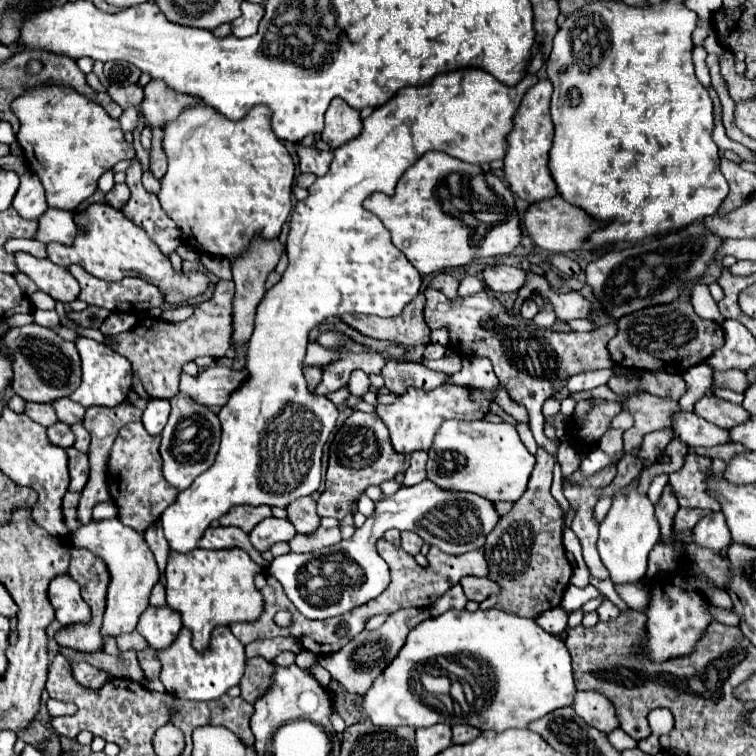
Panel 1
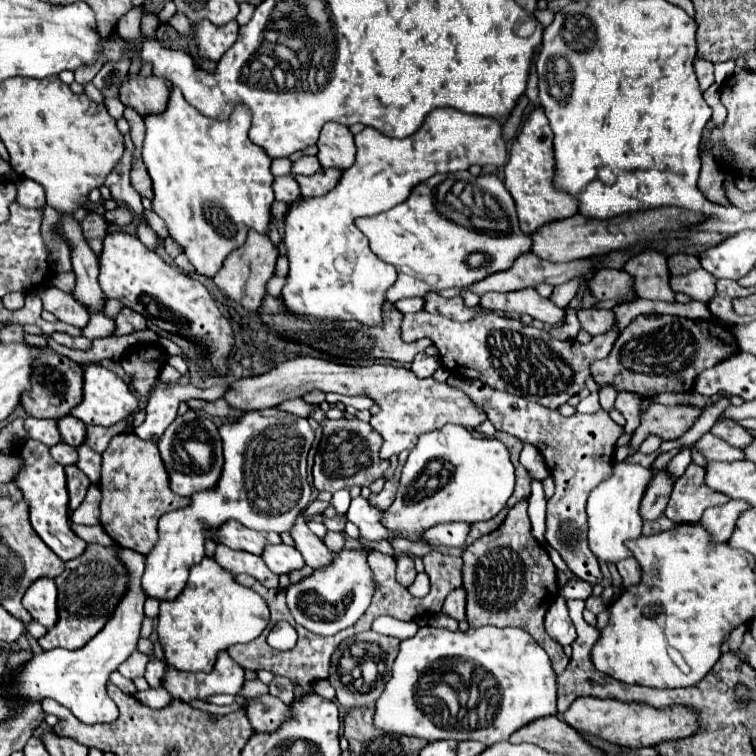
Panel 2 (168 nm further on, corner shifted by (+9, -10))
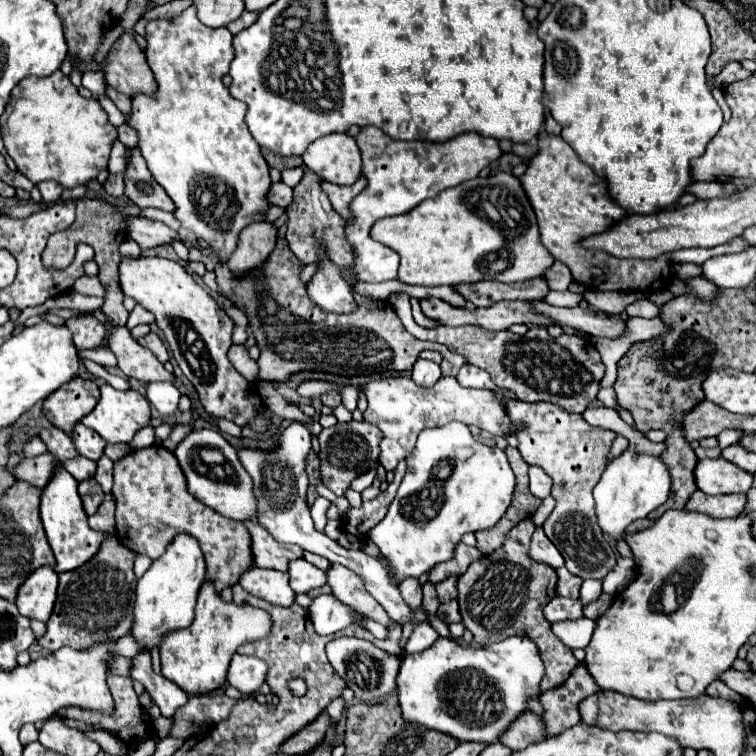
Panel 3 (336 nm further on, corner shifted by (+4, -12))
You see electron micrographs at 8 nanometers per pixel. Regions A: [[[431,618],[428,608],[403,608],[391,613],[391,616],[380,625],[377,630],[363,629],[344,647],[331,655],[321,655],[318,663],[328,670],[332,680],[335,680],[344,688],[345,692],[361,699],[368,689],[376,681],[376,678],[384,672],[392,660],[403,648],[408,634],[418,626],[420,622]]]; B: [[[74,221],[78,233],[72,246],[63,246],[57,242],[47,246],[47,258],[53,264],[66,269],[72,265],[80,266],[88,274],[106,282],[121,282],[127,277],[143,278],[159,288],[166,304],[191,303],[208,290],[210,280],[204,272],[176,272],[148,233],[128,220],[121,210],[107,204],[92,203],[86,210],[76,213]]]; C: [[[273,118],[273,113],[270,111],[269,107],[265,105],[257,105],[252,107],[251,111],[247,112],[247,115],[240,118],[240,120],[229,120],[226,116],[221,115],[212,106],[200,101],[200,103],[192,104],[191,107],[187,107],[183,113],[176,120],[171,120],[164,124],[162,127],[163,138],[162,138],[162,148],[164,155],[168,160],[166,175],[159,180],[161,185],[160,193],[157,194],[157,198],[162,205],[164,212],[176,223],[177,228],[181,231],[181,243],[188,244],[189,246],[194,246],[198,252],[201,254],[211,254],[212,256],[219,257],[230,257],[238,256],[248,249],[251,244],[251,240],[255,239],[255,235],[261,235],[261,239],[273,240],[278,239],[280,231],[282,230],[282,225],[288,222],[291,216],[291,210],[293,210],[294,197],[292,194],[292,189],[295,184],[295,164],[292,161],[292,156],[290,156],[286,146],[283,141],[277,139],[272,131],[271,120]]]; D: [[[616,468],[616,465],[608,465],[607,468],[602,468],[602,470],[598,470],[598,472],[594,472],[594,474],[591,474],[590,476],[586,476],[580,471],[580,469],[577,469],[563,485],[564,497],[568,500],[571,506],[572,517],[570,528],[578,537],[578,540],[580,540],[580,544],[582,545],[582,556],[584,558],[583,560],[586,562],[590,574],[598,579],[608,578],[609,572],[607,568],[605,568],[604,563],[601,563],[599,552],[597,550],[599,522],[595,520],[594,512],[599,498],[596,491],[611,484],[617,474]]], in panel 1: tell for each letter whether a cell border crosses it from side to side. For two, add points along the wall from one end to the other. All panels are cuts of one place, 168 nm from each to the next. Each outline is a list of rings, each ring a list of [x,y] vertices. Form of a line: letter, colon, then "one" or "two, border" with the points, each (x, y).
A: one
B: one
C: one
D: one

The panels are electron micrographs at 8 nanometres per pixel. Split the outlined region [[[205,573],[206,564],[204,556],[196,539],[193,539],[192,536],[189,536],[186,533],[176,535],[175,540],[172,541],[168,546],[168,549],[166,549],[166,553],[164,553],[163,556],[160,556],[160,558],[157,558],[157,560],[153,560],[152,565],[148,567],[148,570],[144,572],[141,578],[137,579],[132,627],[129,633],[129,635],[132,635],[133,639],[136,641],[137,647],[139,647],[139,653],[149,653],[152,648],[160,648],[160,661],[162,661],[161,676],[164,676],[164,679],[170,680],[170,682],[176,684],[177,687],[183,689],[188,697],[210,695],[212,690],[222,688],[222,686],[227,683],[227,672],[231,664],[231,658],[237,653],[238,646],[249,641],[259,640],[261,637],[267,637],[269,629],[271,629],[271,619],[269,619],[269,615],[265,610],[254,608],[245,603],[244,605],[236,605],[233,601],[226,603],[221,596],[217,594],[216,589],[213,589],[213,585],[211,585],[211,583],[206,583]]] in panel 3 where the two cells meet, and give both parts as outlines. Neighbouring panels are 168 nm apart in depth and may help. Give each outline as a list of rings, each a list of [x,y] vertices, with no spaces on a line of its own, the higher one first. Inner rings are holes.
[[[186,533],[176,535],[166,553],[137,579],[133,605],[132,627],[129,635],[139,647],[139,653],[158,648],[170,632],[189,628],[194,622],[198,593],[205,581],[206,564],[196,539]]]
[[[204,581],[198,593],[192,625],[189,628],[168,633],[159,646],[160,661],[162,661],[161,676],[183,689],[188,697],[210,695],[212,690],[218,690],[227,683],[231,658],[237,653],[238,646],[249,641],[259,640],[261,637],[267,637],[269,629],[271,629],[271,619],[265,610],[245,603],[244,605],[236,605],[233,601],[226,603],[217,594],[216,589],[213,589],[213,585]]]

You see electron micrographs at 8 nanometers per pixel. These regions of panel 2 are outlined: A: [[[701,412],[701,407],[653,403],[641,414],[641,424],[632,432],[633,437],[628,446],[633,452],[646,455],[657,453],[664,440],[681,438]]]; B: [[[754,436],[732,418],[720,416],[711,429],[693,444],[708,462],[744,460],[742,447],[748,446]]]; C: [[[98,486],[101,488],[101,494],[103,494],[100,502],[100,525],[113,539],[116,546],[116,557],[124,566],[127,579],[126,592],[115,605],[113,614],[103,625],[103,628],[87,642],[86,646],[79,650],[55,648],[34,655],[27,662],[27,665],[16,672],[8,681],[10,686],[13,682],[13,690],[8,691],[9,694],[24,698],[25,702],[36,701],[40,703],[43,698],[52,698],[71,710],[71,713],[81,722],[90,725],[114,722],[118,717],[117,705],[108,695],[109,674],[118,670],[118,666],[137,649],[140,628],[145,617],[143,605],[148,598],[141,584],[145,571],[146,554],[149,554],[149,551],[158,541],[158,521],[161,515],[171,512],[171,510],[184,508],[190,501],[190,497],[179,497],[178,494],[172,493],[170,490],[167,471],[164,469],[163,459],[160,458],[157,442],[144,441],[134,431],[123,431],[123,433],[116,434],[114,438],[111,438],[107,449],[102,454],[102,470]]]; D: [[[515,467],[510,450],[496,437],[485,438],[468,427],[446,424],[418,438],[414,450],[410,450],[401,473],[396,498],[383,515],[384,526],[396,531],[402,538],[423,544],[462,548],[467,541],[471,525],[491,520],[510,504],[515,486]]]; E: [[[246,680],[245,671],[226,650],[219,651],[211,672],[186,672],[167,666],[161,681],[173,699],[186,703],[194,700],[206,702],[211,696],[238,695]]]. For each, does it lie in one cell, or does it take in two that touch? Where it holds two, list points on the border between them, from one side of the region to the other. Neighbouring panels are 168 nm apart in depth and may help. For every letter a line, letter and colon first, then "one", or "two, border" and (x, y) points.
A: two, border (663, 441), (658, 435), (650, 434), (639, 445), (638, 450)
B: two, border (707, 431), (734, 447), (741, 449)
C: two, border (116, 546), (129, 547), (145, 555)
D: two, border (471, 524), (467, 521), (457, 520), (437, 523), (429, 526), (420, 535), (420, 540)
E: one

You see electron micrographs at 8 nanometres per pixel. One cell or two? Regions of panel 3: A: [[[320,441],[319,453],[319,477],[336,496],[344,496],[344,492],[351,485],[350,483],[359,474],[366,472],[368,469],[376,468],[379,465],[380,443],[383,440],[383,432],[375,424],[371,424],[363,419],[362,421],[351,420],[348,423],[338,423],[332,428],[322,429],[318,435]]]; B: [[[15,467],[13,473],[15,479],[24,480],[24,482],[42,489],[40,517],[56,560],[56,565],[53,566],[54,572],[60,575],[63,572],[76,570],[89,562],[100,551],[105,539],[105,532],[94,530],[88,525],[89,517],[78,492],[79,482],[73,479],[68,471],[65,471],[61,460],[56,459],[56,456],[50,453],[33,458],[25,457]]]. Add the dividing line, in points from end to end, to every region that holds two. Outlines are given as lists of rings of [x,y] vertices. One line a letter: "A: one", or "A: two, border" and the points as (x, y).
A: one
B: two, border (60, 464), (54, 469), (51, 477), (42, 489)

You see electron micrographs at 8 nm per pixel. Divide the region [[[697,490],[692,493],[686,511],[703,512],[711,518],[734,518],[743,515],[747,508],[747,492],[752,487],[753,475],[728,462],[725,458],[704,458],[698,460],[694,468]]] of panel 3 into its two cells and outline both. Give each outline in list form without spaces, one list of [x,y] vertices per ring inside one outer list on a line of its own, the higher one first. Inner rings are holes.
[[[704,458],[696,463],[694,480],[697,490],[714,496],[747,493],[752,487],[753,475],[725,458]]]
[[[696,490],[686,503],[686,511],[703,512],[711,518],[734,518],[747,508],[747,493],[708,495]]]

